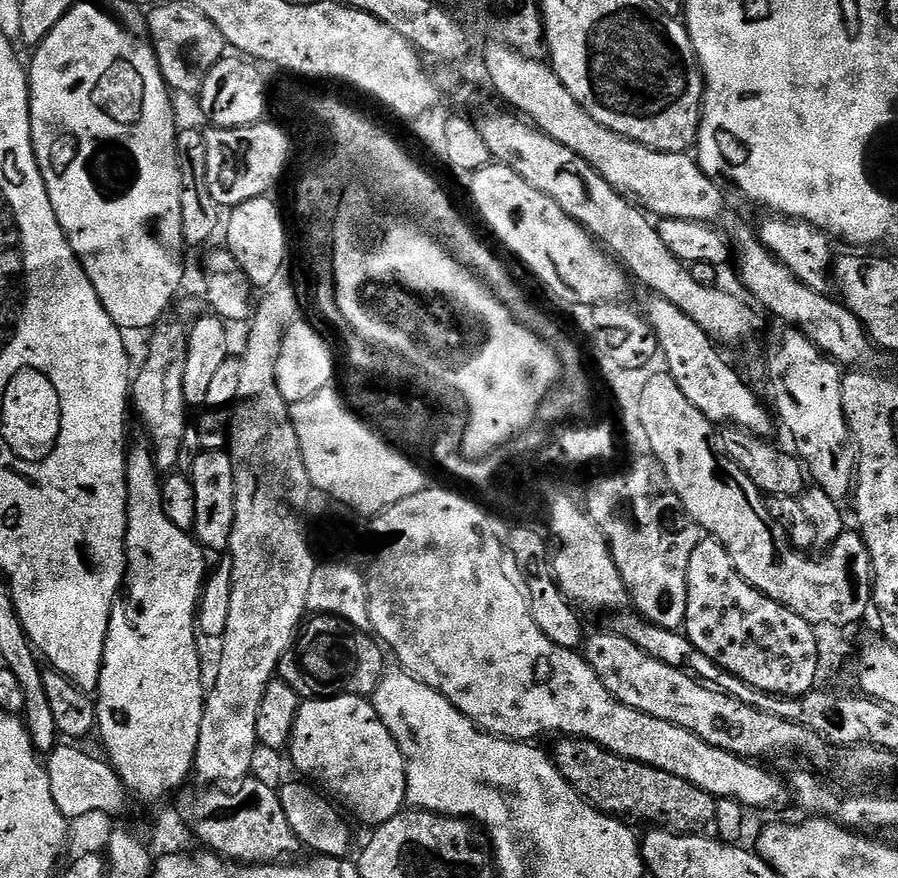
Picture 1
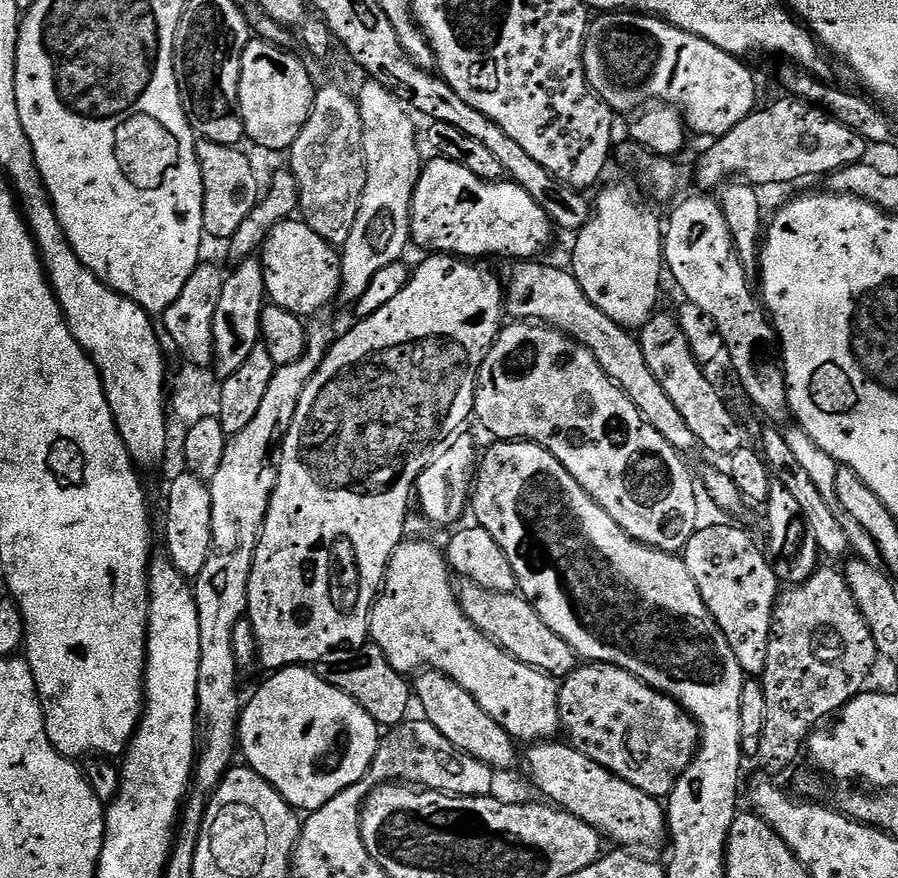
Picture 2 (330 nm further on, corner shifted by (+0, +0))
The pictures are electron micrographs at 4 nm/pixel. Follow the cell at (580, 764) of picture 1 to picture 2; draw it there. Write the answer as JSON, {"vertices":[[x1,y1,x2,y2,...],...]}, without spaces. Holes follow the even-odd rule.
{"vertices":[[820,566,817,567,816,571,813,572,812,576,809,577,809,579,806,582,802,582,801,584,793,584,791,586,785,587,783,591,781,591,780,595,776,597,776,605,772,610,772,625,770,626,770,640,768,642,768,645,766,646,766,662,764,663,764,671,762,673,762,679,760,680,760,685,762,686,762,690,764,691,766,700,766,720,762,722,762,734,760,735,760,745,758,746,758,750,755,752,754,756,755,759,760,759,761,766,764,767,765,770,768,772,780,772,783,770,783,768,790,767,791,764,794,763,795,760,799,758,800,752,802,756,802,749,805,747,808,737,812,735,814,731,814,726,816,726,812,724,818,723,819,720,826,719,827,716,829,716,829,718,835,717,837,713,839,713,840,709,848,705,855,696,859,696,861,692,865,691,867,684,864,683,867,682,868,675,871,674,872,667,875,666,876,660,878,661,878,653,876,651,876,643,874,642,874,634,870,634,870,626,866,622,866,618,862,618,862,610,858,610,858,604,854,602,854,596,850,594,850,588,844,578,843,571,836,569,835,572,835,570,832,568,824,568,824,566]]}

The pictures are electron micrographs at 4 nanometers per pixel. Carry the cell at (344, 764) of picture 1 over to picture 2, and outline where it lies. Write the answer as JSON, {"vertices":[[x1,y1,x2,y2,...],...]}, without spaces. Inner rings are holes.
{"vertices":[[297,666,295,668,281,668,273,671,269,676,272,677,249,700,247,697,246,703,243,705,238,721,239,751,244,751,244,756,248,759,244,759,247,767,256,771,293,808,303,810,305,813,317,812,322,806,326,806,326,802,330,802,330,798,334,798,339,792,347,788,355,789,357,787,356,783,359,785,363,781,366,770,370,766,370,762,380,745,382,729,380,725,374,722,374,718,370,718,370,714,366,714,366,710,357,700,350,698,342,690,338,690,334,686,327,684,321,676,316,675,311,667]]}

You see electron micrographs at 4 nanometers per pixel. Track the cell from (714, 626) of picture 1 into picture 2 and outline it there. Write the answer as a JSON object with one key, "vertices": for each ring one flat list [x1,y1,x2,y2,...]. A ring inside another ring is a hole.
{"vertices":[[735,523,709,524,709,528,697,527,696,533,688,539,682,549,682,559,686,570,690,570,690,578,694,578,694,586,698,586,698,594,702,594,702,602,706,610,714,618,718,630,722,630,726,642,730,642,730,650,734,650,734,658,738,658,738,666,742,666,742,670,749,677,756,678,764,671,766,646,770,640,772,625,772,610,776,605,776,597,782,591,782,585,757,541,755,544,742,529,735,528]]}

